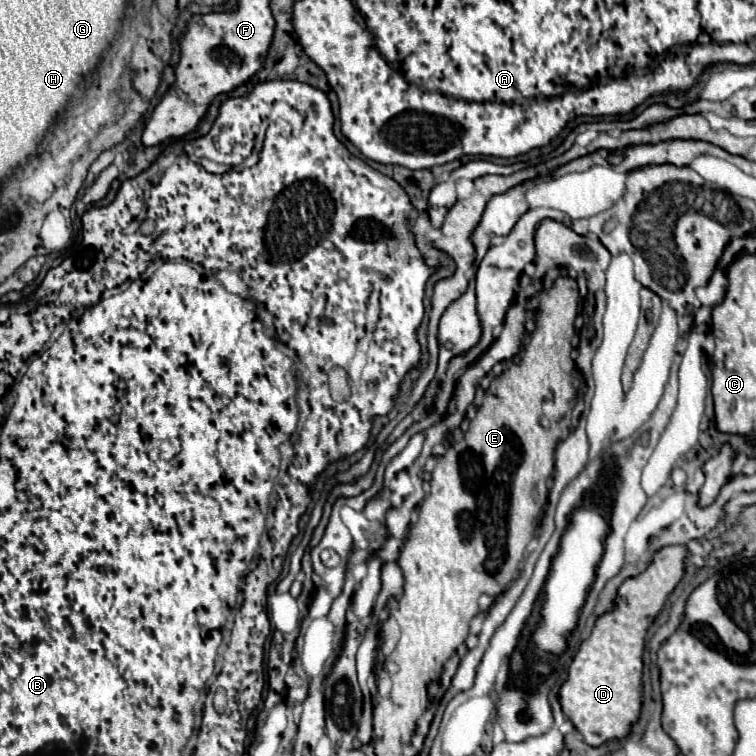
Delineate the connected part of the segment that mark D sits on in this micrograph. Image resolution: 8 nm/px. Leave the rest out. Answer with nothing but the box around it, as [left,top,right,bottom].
[559,546,687,746]

